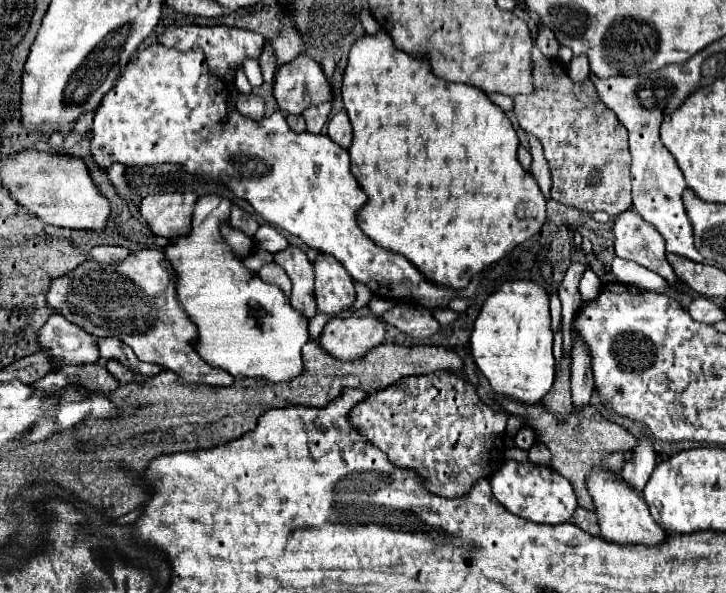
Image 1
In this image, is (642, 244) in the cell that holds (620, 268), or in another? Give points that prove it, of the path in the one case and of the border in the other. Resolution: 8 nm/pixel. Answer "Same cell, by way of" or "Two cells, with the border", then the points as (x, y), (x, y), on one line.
Two cells, with the border (614, 256), (634, 261), (662, 275), (673, 285), (674, 289)

